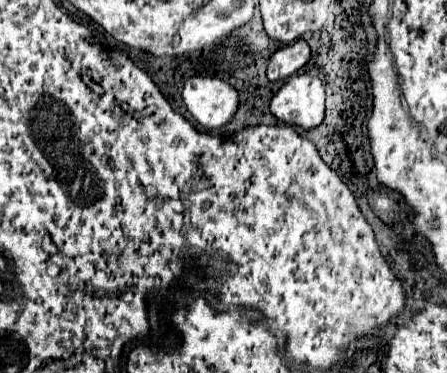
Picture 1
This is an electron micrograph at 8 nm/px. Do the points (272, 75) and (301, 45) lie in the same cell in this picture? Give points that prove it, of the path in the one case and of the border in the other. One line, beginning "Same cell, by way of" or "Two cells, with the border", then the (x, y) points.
Same cell, by way of (281, 56)

